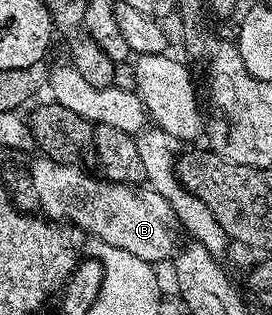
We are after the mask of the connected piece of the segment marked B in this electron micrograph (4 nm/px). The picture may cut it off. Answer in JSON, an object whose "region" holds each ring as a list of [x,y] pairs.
{"region":[[[39,158],[28,168],[28,184],[32,187],[32,196],[36,199],[36,204],[41,208],[47,219],[59,222],[61,225],[69,226],[73,224],[76,228],[81,228],[94,240],[101,240],[110,246],[118,246],[118,250],[127,250],[130,254],[135,254],[137,258],[142,258],[147,264],[159,265],[159,260],[164,260],[173,255],[172,248],[172,228],[174,229],[174,215],[169,197],[165,193],[156,193],[151,190],[145,191],[145,196],[139,191],[139,187],[131,184],[114,184],[110,180],[101,178],[99,175],[91,176],[84,168],[75,168],[59,164],[47,158]]]}

